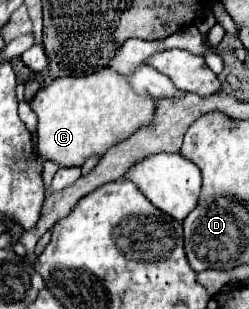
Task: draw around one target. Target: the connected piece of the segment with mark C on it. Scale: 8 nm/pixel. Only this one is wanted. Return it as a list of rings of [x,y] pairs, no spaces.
[[[102,69],[92,75],[82,77],[58,77],[48,87],[40,89],[36,97],[32,99],[30,107],[38,115],[38,153],[40,157],[54,161],[60,167],[82,167],[88,157],[104,157],[104,153],[118,145],[120,141],[126,141],[130,135],[134,135],[138,129],[150,127],[156,113],[156,103],[152,97],[142,97],[134,93],[128,79],[114,69]]]

